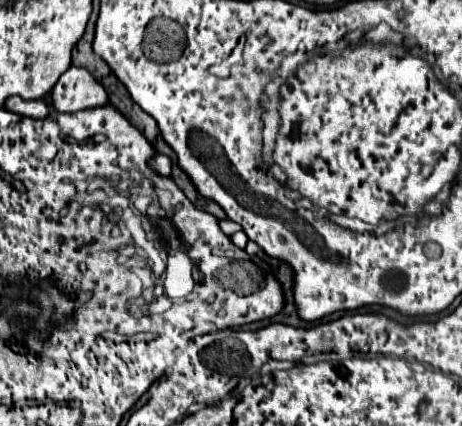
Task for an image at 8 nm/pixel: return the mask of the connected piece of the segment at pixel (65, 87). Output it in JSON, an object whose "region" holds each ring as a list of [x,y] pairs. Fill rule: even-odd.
{"region":[[[71,65],[55,83],[51,91],[51,105],[55,111],[71,113],[109,105],[109,97],[103,85],[95,81],[87,69]]]}

